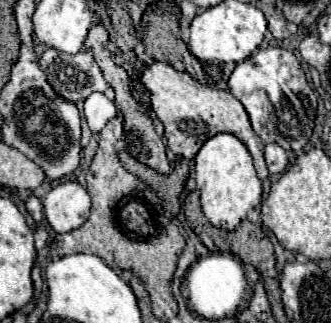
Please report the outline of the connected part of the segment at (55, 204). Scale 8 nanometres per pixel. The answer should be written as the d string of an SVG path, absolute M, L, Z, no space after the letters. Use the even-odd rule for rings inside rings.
M79 182L57 184L43 200L45 218L55 232L71 232L79 228L91 210L91 198Z

